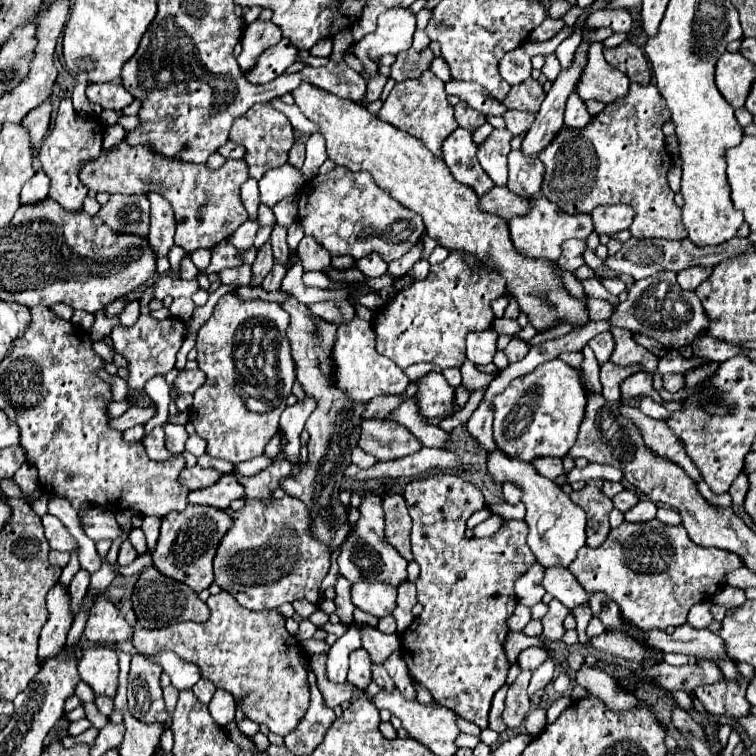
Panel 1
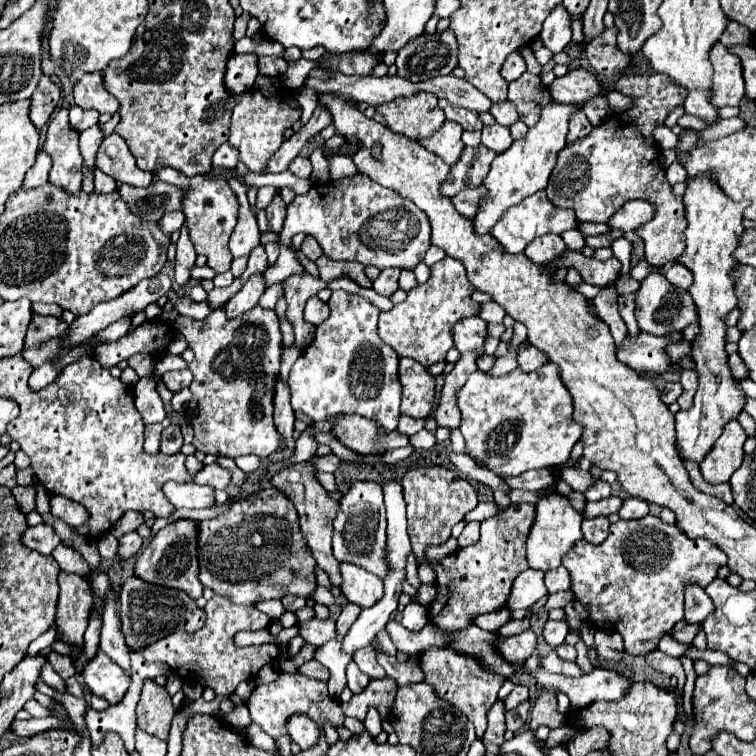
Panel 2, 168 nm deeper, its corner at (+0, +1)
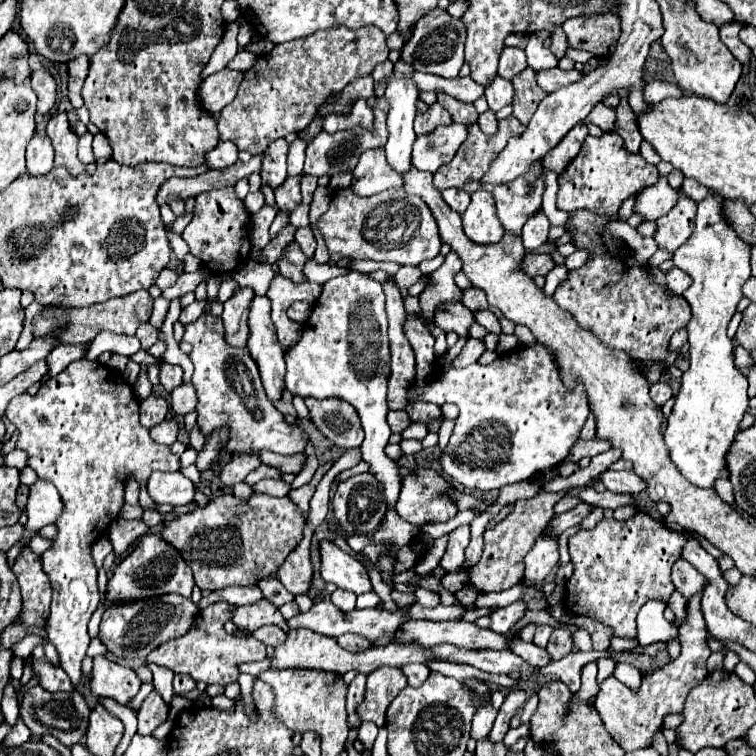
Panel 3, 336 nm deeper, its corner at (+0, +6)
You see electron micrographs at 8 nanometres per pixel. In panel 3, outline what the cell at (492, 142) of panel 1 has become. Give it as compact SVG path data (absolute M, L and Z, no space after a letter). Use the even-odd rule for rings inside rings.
M488 109L488 111L480 113L478 123L480 123L480 127L482 127L482 131L484 131L486 135L496 133L496 125L498 125L498 121L496 121L496 115L494 115L494 111L492 111L492 109Z

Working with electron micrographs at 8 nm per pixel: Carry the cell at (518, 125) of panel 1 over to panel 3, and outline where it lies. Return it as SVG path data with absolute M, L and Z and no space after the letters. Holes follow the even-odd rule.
M496 75L486 87L484 87L484 95L488 99L488 105L492 111L498 111L502 109L504 105L510 105L512 103L512 95L514 95L514 89L512 89L512 83L500 75Z

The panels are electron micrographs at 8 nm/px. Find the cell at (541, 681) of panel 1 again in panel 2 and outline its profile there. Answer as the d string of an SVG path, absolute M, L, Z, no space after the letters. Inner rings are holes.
M524 684L516 686L516 688L510 692L510 696L504 700L506 710L512 710L512 708L516 708L518 704L522 704L524 700L528 700L528 694L530 694L530 688L528 688L528 686L524 686Z

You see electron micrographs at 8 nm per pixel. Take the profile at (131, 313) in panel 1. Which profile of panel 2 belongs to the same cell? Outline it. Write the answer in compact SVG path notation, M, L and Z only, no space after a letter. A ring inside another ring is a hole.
M128 316L122 318L122 320L118 320L118 322L114 322L114 324L110 324L106 330L102 330L100 342L112 342L112 340L122 338L130 330L130 324L132 324L132 320Z

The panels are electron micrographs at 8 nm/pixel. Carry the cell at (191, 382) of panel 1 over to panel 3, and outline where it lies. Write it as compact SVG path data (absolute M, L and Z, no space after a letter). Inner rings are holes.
M162 363L160 365L160 385L172 393L178 385L182 383L182 369L178 365L168 365L168 363Z

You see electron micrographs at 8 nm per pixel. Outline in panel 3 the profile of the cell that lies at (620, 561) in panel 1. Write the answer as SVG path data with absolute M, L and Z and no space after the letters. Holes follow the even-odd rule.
M636 513L628 521L602 519L594 529L578 531L568 539L570 559L574 563L574 575L566 583L566 607L576 615L592 615L600 623L614 629L618 637L636 637L636 613L650 599L668 601L674 585L670 581L670 569L674 561L682 553L682 545L686 539L692 539L690 533L670 533L670 529L662 527L660 521L652 519L648 513Z

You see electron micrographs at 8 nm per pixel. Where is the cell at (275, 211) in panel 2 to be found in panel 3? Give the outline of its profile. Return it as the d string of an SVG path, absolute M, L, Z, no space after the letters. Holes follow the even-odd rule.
M276 139L266 147L260 167L262 183L270 185L272 189L282 185L282 181L286 179L286 155L288 155L288 143L284 139Z

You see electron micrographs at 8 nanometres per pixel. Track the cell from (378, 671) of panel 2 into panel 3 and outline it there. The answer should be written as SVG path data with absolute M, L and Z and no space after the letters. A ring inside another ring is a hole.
M346 633L346 635L338 637L336 641L338 641L338 645L342 645L342 649L352 651L352 653L356 653L358 649L368 649L370 647L370 641L366 641L364 637L358 637L356 633Z

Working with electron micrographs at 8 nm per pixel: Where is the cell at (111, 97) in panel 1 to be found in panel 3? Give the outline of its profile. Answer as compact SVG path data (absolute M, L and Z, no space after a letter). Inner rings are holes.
M88 55L74 57L68 63L68 99L74 109L80 109L84 105L80 89L82 89L82 81L86 79L86 69L88 69Z

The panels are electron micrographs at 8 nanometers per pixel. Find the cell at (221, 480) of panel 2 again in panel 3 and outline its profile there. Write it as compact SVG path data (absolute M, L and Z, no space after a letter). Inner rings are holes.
M246 453L246 455L234 455L226 465L224 465L224 469L222 469L222 473L220 473L220 481L224 483L224 485L236 485L236 483L240 483L240 481L244 481L244 477L250 473L250 471L254 471L256 467L260 465L260 457L258 455L254 455L254 453Z

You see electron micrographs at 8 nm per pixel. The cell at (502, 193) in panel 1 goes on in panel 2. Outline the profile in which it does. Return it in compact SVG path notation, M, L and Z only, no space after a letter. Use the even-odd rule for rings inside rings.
M480 186L480 188L472 188L472 190L464 190L462 194L456 194L452 198L456 210L466 216L466 218L474 218L478 214L478 208L480 208L480 200L486 196L486 186Z

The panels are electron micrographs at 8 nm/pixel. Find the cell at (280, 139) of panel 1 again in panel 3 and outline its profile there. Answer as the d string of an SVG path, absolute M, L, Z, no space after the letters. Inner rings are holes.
M366 25L356 31L346 27L318 29L316 33L304 39L280 43L268 55L260 55L256 59L254 67L244 73L244 81L240 83L234 101L220 111L216 121L220 141L232 141L240 151L250 151L252 155L260 155L266 149L266 145L270 145L272 141L286 137L292 131L298 133L298 129L306 127L310 123L310 117L314 117L314 113L330 93L342 91L354 77L370 75L372 69L378 63L384 63L386 59L388 59L386 35L374 25Z

